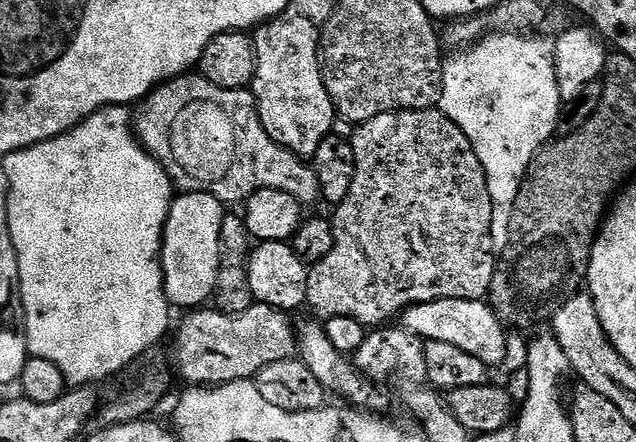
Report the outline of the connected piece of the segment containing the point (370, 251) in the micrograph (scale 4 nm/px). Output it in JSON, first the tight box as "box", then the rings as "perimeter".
{"box":[306,107,496,326],"perimeter":[[[437,107],[424,110],[400,110],[380,114],[368,122],[357,125],[353,129],[354,136],[349,137],[350,145],[356,154],[356,174],[352,178],[352,190],[348,190],[348,198],[344,198],[333,209],[332,231],[334,245],[332,250],[320,262],[310,268],[308,274],[308,294],[306,304],[313,315],[318,318],[343,316],[356,318],[356,322],[367,326],[382,326],[393,318],[401,317],[402,313],[413,304],[436,302],[437,300],[480,300],[489,293],[496,267],[496,248],[494,252],[494,223],[496,217],[492,198],[488,194],[488,182],[484,174],[484,166],[480,166],[480,158],[476,158],[476,150],[472,150],[472,142]]]}

